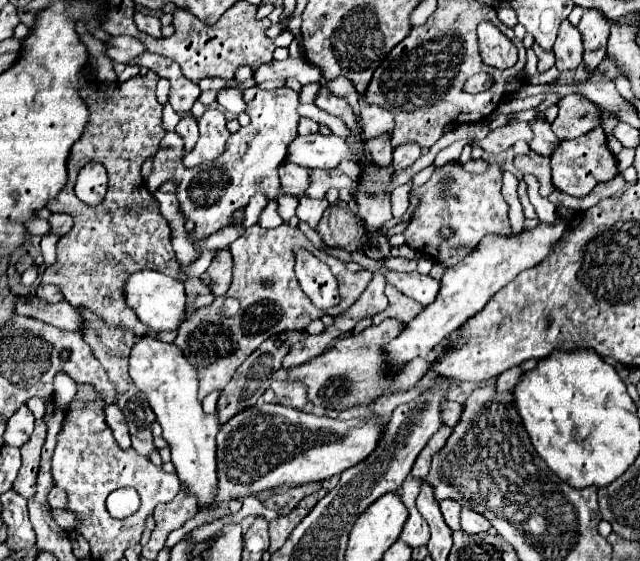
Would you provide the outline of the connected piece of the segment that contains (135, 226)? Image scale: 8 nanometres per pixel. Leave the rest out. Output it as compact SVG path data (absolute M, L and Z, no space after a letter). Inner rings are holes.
M149 71L145 77L135 75L133 79L125 81L125 83L101 83L101 81L93 81L89 85L85 85L81 89L81 97L85 99L85 103L91 109L91 117L89 117L89 125L81 137L81 141L77 141L77 145L73 145L71 155L69 155L69 181L65 185L65 189L53 199L49 201L47 209L51 211L61 211L61 213L69 213L73 215L75 223L71 227L71 231L67 235L63 235L57 243L57 263L47 267L41 275L41 283L51 283L55 287L61 289L61 293L65 295L65 299L73 305L73 307L83 307L93 311L95 315L99 315L107 325L113 327L121 327L121 329L129 329L133 331L137 337L149 333L149 327L143 325L135 311L127 305L125 301L125 283L127 279L137 273L137 271L145 271L145 269L155 269L155 271L163 271L165 275L185 281L185 275L181 273L177 259L175 259L175 251L171 247L171 229L169 223L165 221L165 217L159 211L159 203L157 199L149 193L149 189L143 185L143 179L139 175L141 163L157 153L161 139L165 137L165 129L163 129L163 105L157 101L155 89L157 89L157 81L159 75ZM89 161L99 161L105 165L107 175L109 175L109 189L105 199L91 207L85 205L83 201L79 201L75 197L75 179L77 173L83 165L87 165Z

